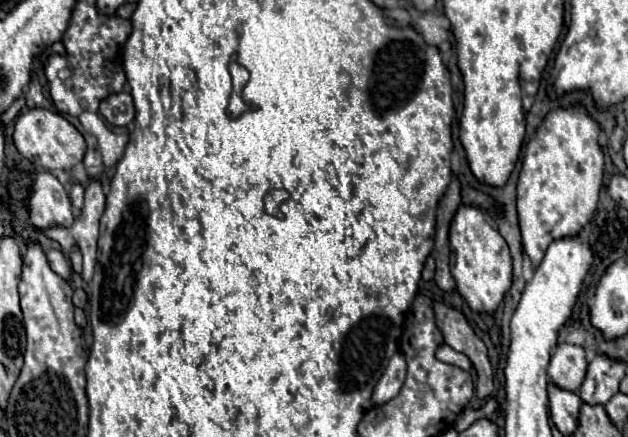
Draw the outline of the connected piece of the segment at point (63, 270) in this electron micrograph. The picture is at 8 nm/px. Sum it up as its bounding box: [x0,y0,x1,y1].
[47,248,71,280]

